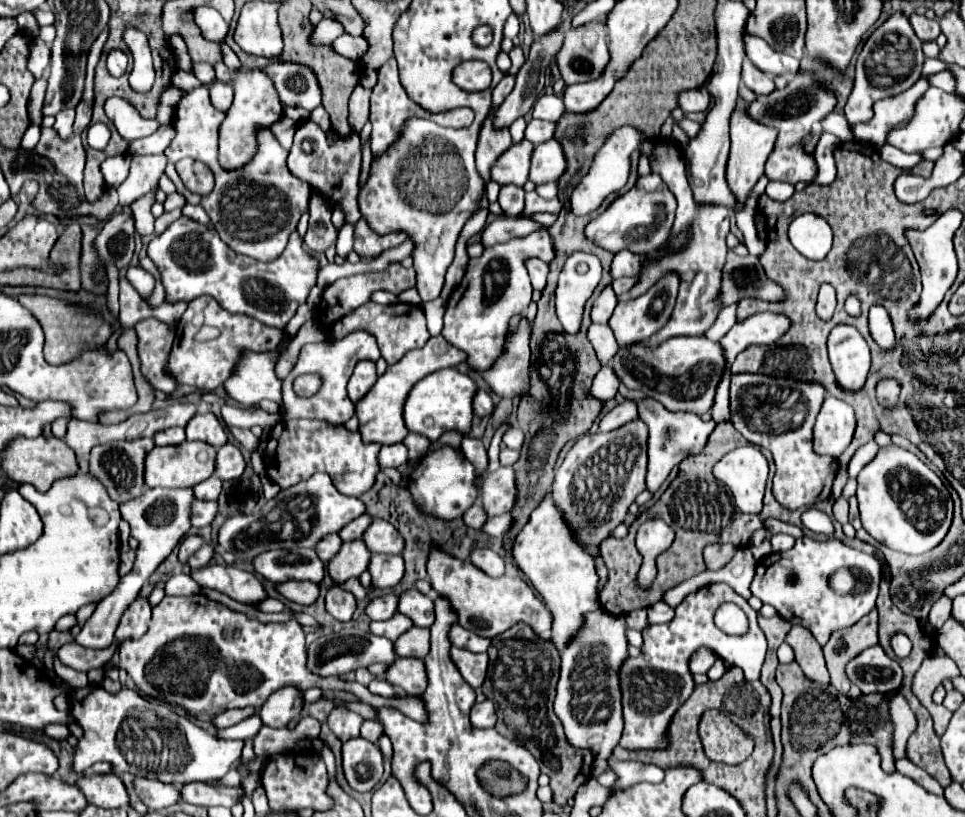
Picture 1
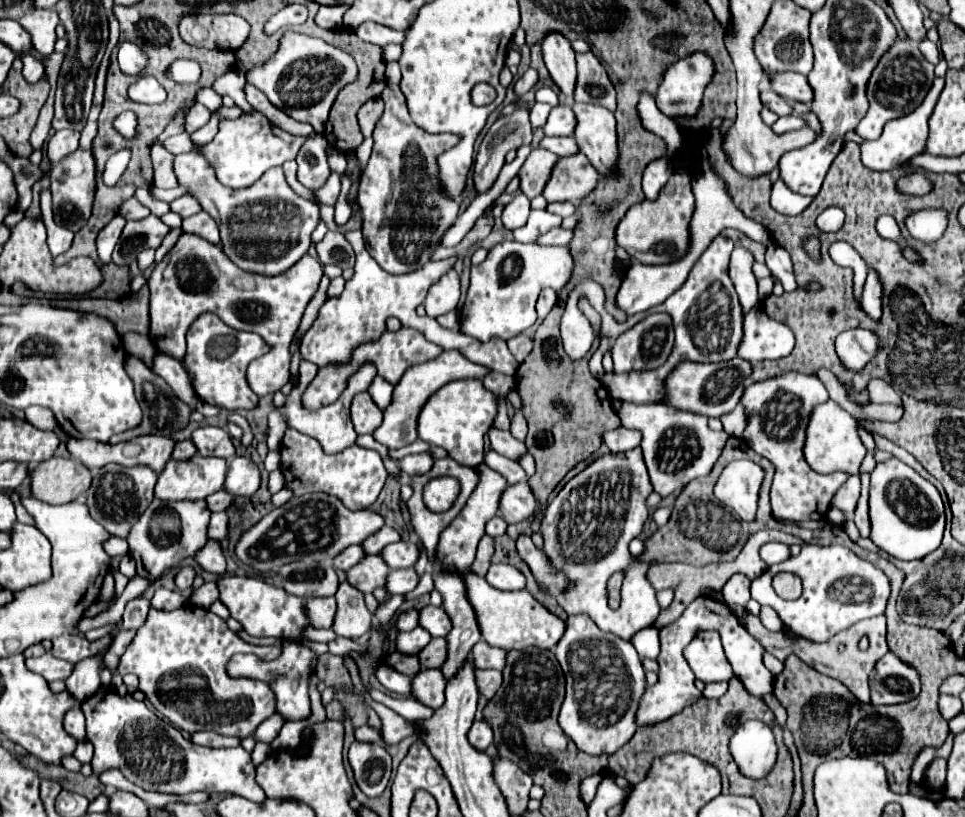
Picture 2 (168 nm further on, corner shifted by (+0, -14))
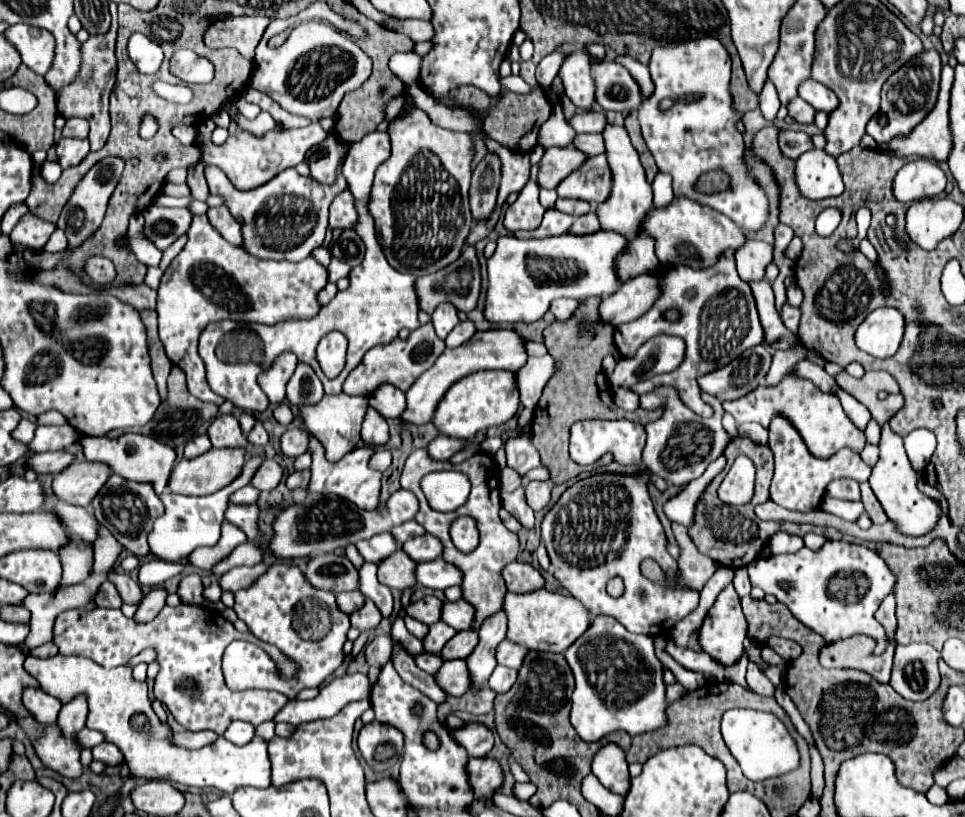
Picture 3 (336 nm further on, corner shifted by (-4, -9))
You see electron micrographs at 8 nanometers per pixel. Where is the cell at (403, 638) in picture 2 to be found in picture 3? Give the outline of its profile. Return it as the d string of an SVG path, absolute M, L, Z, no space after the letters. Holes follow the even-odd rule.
M436 622L430 626L428 636L424 638L424 648L426 652L438 654L442 650L442 646L446 646L446 642L456 634L456 630L452 626L446 626L446 622Z

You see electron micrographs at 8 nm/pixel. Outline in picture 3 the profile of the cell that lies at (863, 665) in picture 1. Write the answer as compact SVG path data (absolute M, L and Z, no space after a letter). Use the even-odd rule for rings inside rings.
M898 644L890 686L906 700L922 702L930 698L940 684L938 658L938 650L930 644Z

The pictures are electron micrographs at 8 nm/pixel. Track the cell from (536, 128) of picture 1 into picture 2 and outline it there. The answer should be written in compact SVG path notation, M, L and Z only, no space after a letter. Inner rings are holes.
M544 137L544 139L540 141L540 147L542 147L542 149L548 149L548 151L560 155L560 157L564 157L564 155L574 155L574 153L580 151L578 145L576 145L576 141L574 141L572 137Z

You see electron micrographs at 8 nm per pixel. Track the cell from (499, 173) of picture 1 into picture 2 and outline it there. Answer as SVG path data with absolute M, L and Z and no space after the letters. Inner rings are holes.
M534 149L528 155L522 169L518 171L520 191L528 199L534 199L536 195L542 193L542 189L544 189L556 161L558 161L558 155L554 155L554 153L546 151L546 149Z

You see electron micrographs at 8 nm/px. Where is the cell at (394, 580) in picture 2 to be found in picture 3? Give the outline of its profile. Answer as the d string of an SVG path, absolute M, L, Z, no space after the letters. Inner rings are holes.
M438 558L432 562L422 562L416 568L418 584L428 586L432 590L446 590L450 586L462 584L462 570L458 566L450 566L446 560Z

